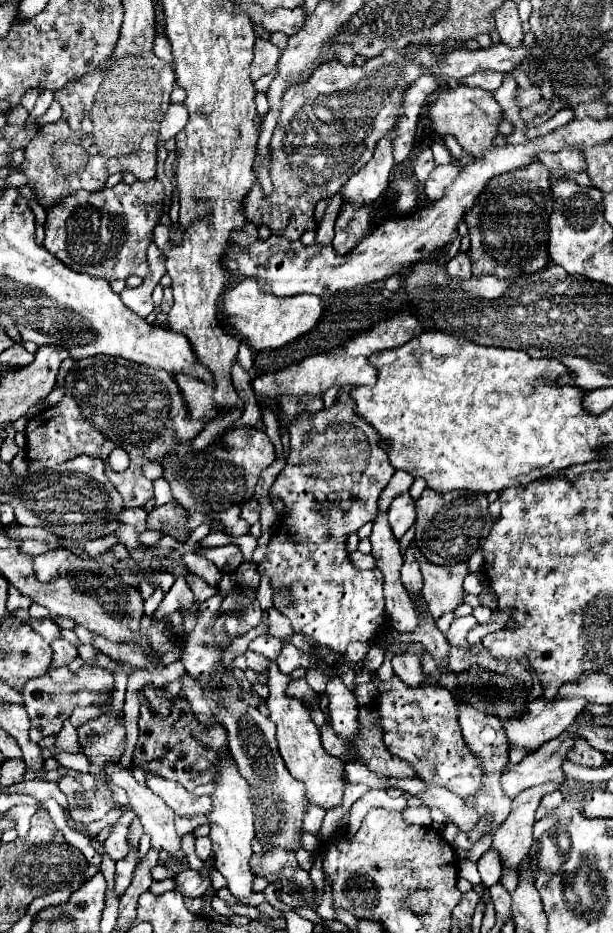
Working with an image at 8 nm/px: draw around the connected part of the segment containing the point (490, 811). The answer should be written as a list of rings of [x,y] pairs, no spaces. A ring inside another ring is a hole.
[[[486,777],[484,791],[476,795],[474,809],[480,813],[480,817],[484,817],[484,815],[492,815],[494,817],[492,827],[490,827],[490,831],[494,831],[508,817],[510,803],[512,803],[512,799],[502,793],[500,777]]]

